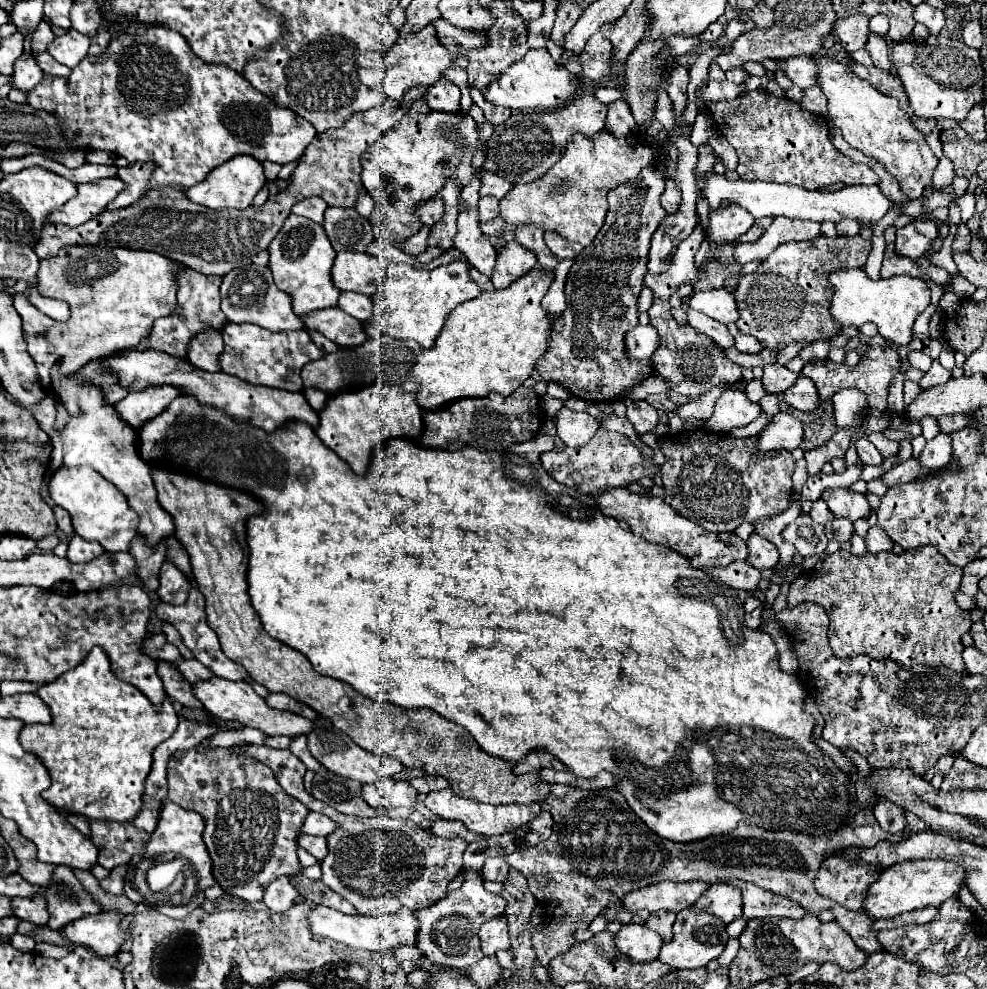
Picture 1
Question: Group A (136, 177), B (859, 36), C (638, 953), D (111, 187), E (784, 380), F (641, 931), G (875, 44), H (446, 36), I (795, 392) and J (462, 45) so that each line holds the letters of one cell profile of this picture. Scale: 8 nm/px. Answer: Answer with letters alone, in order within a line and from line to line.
A
B
C F
D
E
G
H J
I

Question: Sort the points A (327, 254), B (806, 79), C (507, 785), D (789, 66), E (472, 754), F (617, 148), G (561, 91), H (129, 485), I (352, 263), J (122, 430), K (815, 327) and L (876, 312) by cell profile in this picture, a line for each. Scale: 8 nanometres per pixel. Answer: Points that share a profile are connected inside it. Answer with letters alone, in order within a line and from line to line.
A
B D
C E
F
G
H J
I
K
L

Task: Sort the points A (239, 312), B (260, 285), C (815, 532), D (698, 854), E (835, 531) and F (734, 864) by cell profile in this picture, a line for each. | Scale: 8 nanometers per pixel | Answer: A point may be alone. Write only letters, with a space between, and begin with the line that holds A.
A B
C
D F
E

